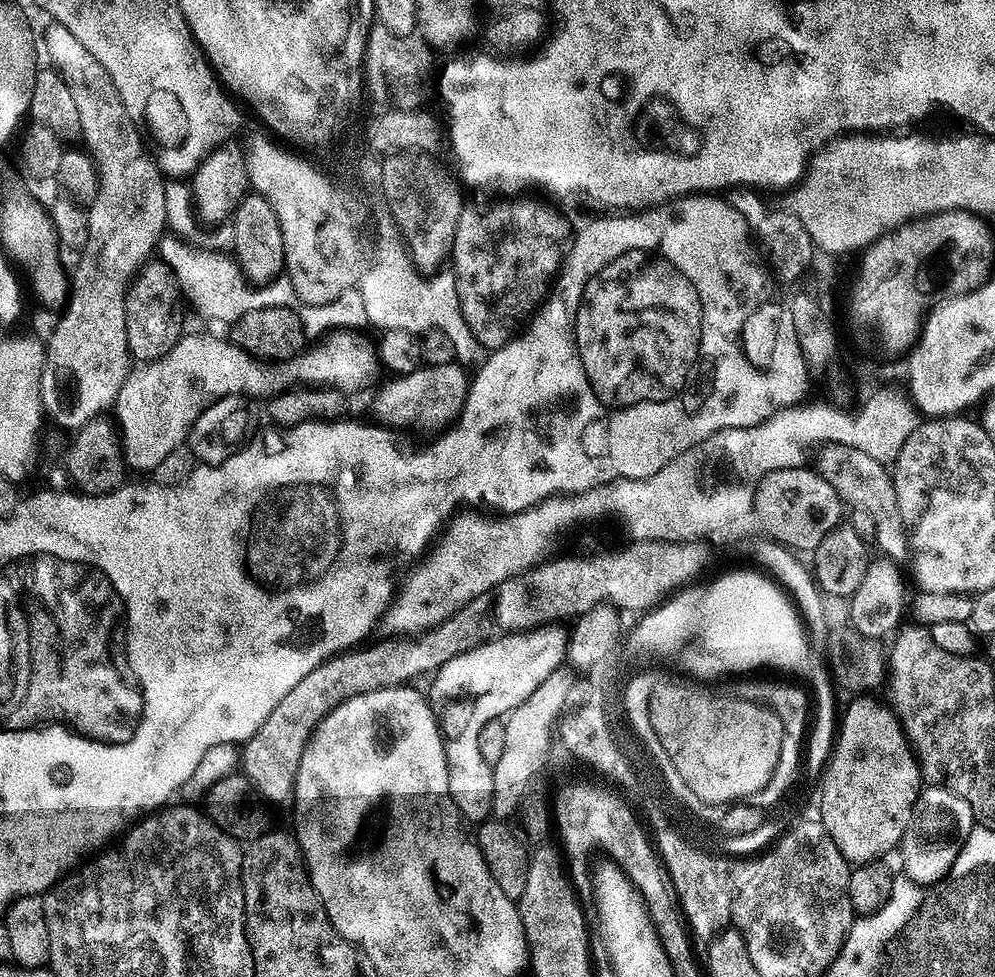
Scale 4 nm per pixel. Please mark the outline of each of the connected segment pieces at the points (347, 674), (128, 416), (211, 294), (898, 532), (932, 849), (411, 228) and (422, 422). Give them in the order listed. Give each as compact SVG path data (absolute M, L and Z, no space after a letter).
M483 599L466 602L450 618L446 618L438 626L419 633L412 638L384 638L377 644L355 647L353 650L323 660L274 710L270 710L270 718L258 726L258 730L245 740L242 745L242 772L247 776L249 784L264 794L268 800L280 802L293 795L296 786L296 771L302 758L302 750L306 750L306 742L312 732L342 702L358 694L370 694L374 690L395 688L412 682L415 676L427 677L434 674L450 658L468 652L481 643L480 616L488 612Z
M336 330L331 334L325 335L323 339L313 346L305 347L304 351L299 356L292 357L291 360L282 360L279 362L269 362L266 360L258 360L255 356L251 356L246 350L242 350L237 344L233 344L231 339L224 338L219 340L216 336L191 336L191 334L185 334L181 336L180 340L172 349L166 353L162 358L157 360L150 360L143 363L141 366L136 366L131 369L126 378L126 382L122 382L122 390L118 390L118 398L114 405L115 423L118 425L118 431L120 433L120 445L124 450L125 463L129 469L137 468L138 471L144 472L144 474L151 473L154 466L158 466L158 462L162 462L162 458L166 458L166 454L170 454L170 450L181 447L189 439L192 427L196 419L201 416L202 413L207 410L208 407L216 400L221 400L227 396L242 396L245 398L253 398L252 396L264 396L263 398L271 398L280 392L287 392L297 385L300 386L323 386L325 388L336 388L339 392L345 394L351 394L356 392L359 388L364 388L372 379L376 376L376 368L378 369L378 348L375 343L372 344L364 336L359 336L360 332L356 330Z
M166 234L161 237L158 256L175 274L183 299L187 303L189 301L200 315L210 320L231 324L250 310L290 309L295 311L304 326L305 335L310 338L321 337L324 333L337 328L360 328L366 322L363 299L354 287L347 288L342 294L338 294L333 302L324 303L322 306L301 305L300 299L294 293L293 284L286 274L277 276L270 283L263 284L259 288L253 288L241 274L240 266L235 259L225 253L191 248L177 236Z
M825 443L819 449L820 457L817 458L815 467L822 478L834 486L841 500L849 509L857 508L866 510L866 514L874 517L874 530L876 531L877 549L881 548L883 555L897 562L909 559L908 534L902 522L902 514L898 510L898 494L894 494L892 473L885 465L878 463L870 454L845 444Z
M943 786L921 787L910 822L898 845L900 860L904 863L903 875L916 884L937 884L954 866L973 827L972 807L966 798L958 798L958 794Z
M417 150L393 152L393 156L383 157L381 190L413 266L421 276L431 277L449 263L466 197L460 193L455 174L442 161L435 160L438 158L433 153Z
M428 364L397 375L376 392L372 408L381 425L388 430L405 428L408 432L440 434L455 424L466 402L470 376L460 364Z

